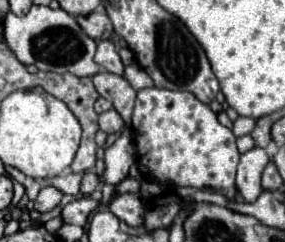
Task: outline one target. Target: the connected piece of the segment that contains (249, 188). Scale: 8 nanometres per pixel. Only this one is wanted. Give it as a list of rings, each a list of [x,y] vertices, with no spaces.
[[[253,147],[251,151],[241,155],[235,187],[237,187],[237,193],[245,199],[245,203],[257,201],[259,193],[263,191],[261,189],[261,173],[267,163],[269,163],[269,157],[267,157],[265,149],[261,149],[261,147]]]

